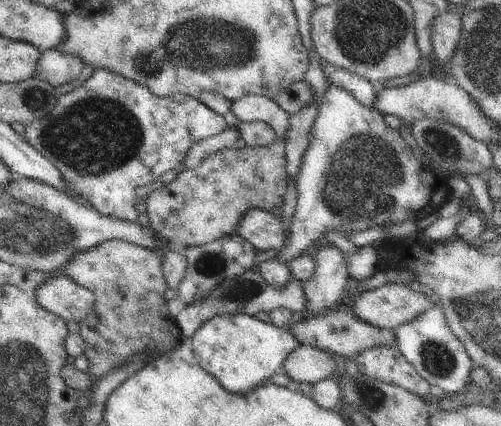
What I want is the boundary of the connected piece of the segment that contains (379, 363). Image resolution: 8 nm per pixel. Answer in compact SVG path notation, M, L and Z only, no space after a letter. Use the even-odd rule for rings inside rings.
M380 346L357 355L357 370L371 379L399 385L418 397L426 397L430 384L416 371L416 368L394 346Z

